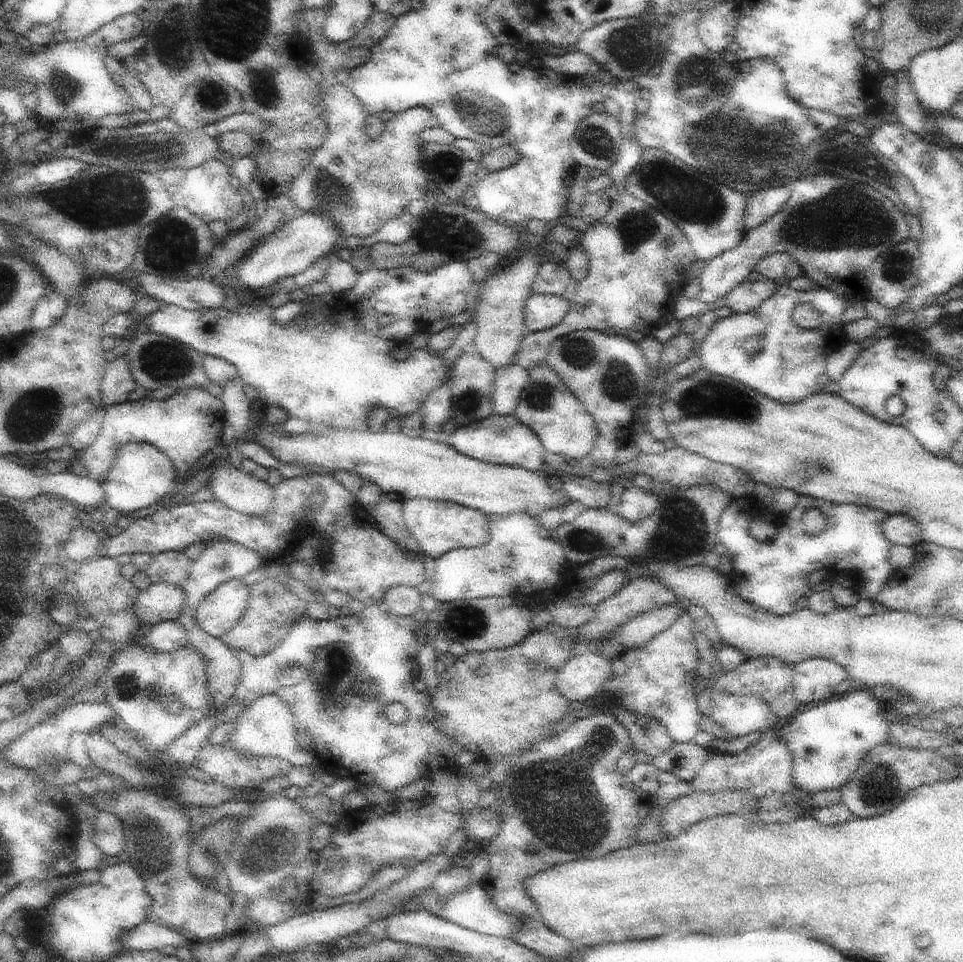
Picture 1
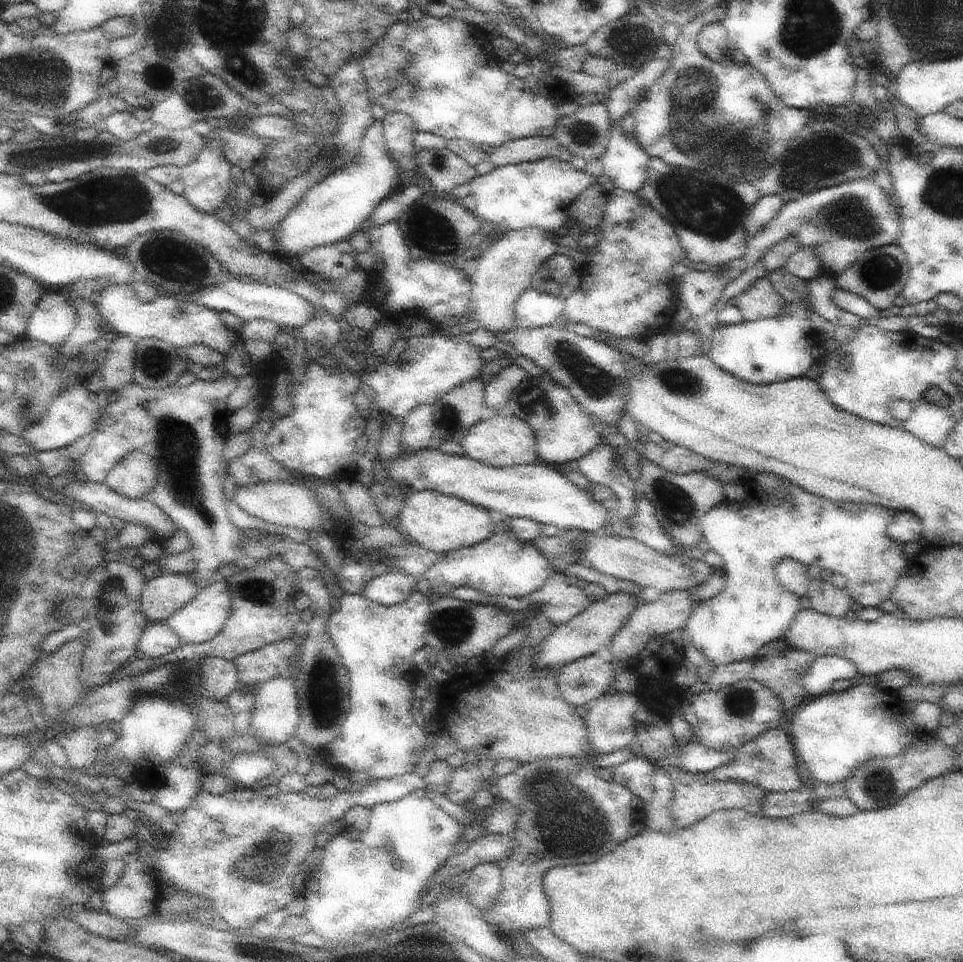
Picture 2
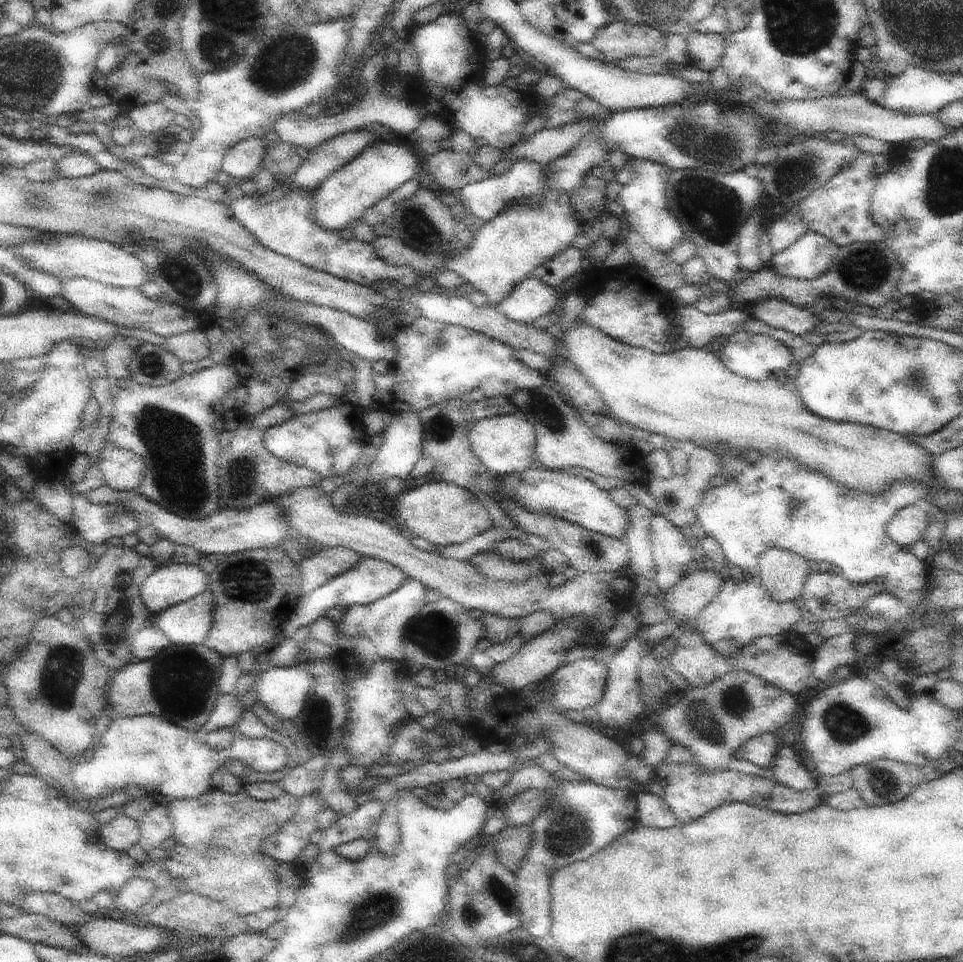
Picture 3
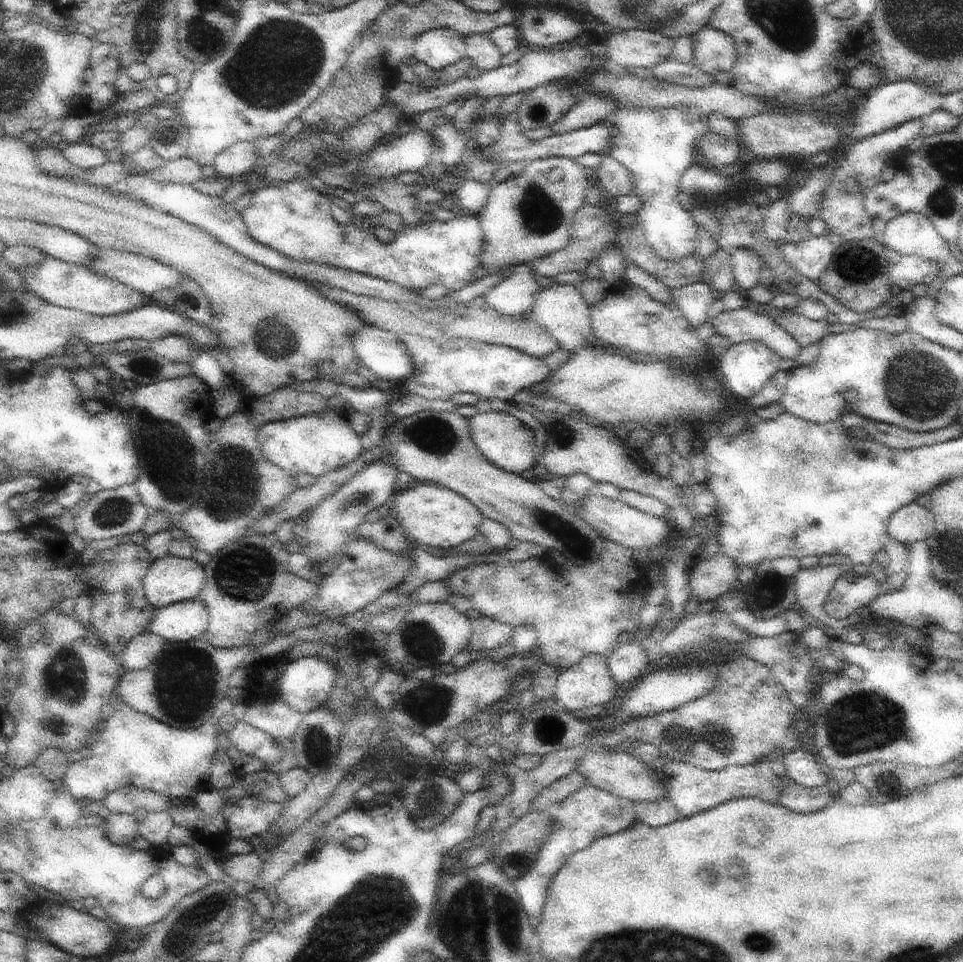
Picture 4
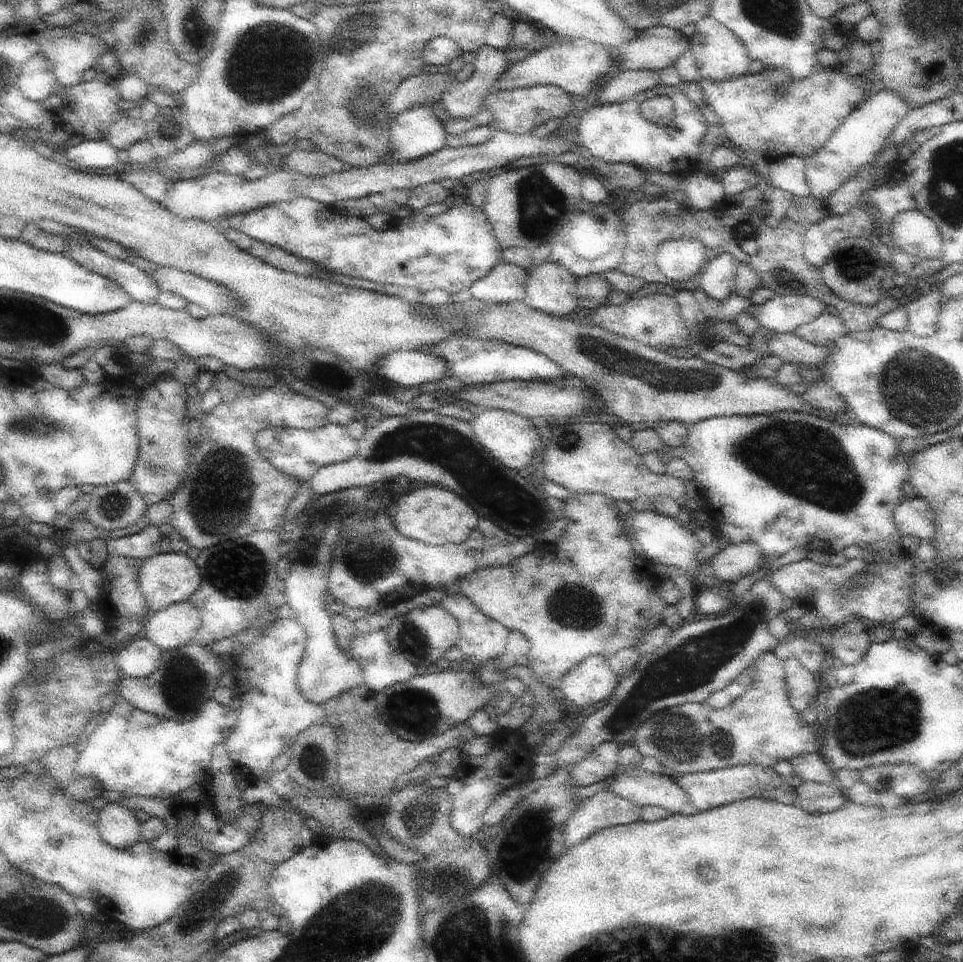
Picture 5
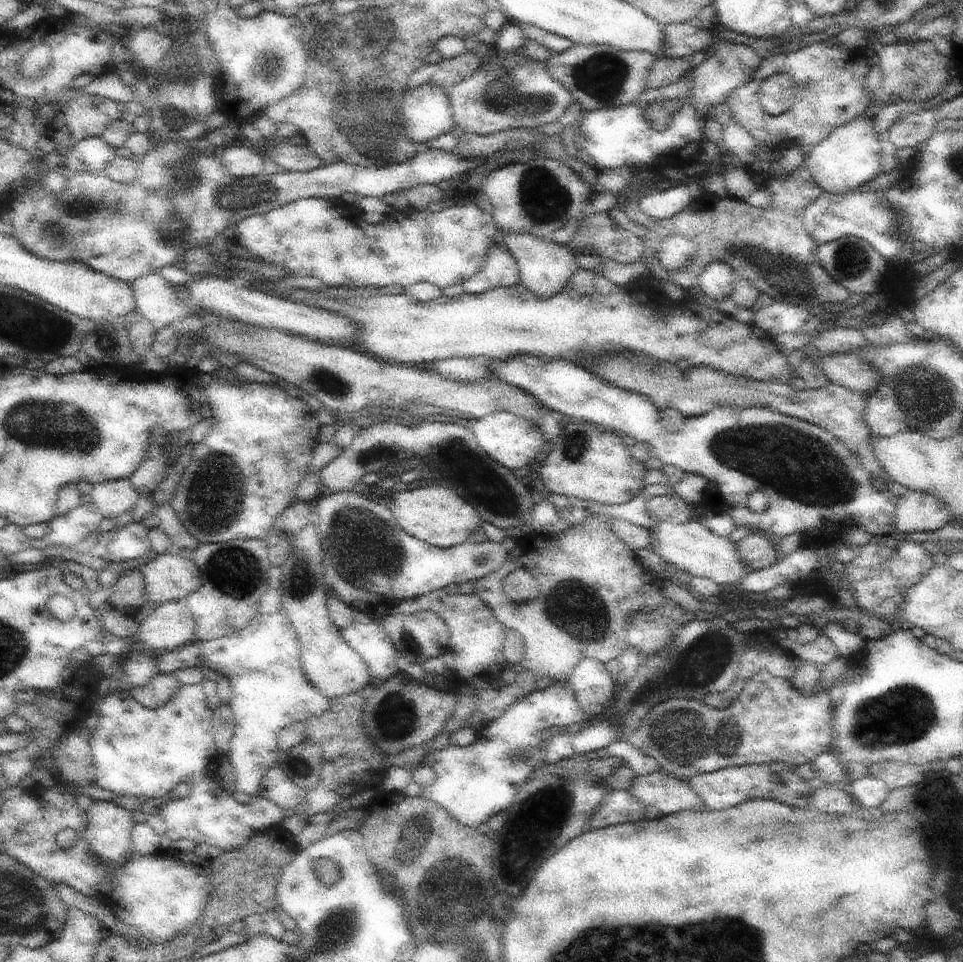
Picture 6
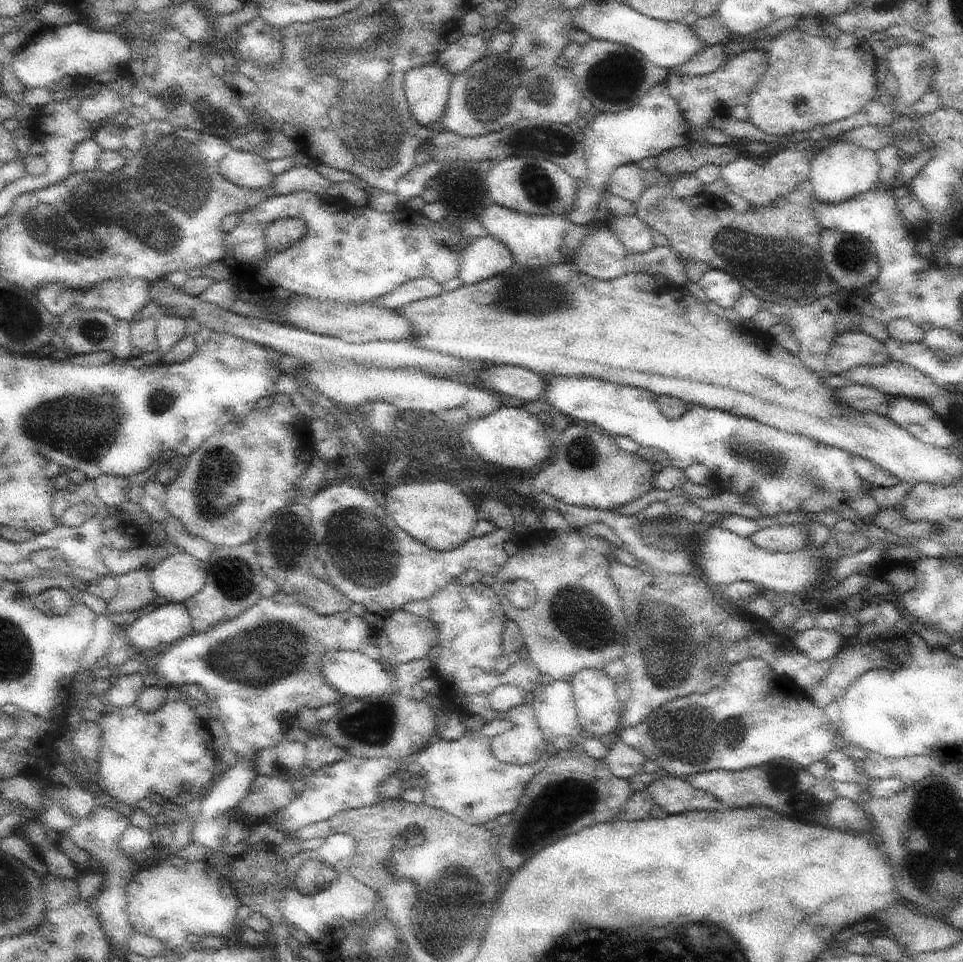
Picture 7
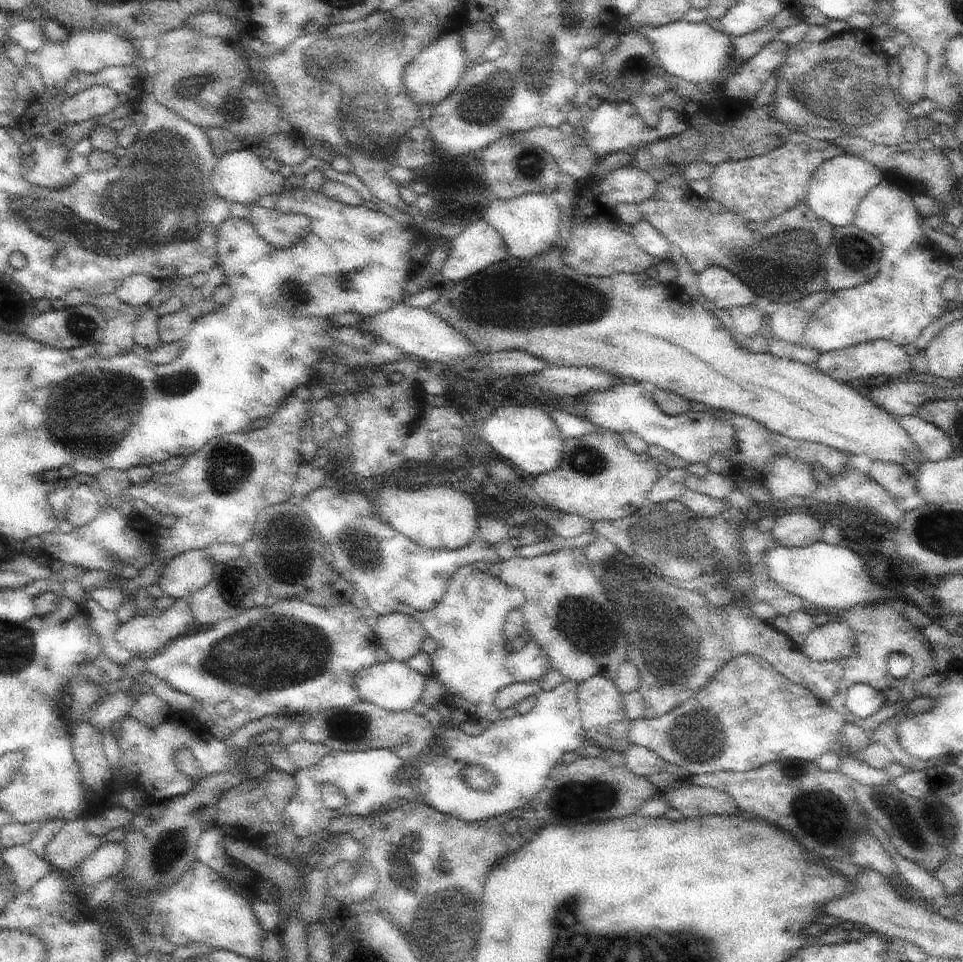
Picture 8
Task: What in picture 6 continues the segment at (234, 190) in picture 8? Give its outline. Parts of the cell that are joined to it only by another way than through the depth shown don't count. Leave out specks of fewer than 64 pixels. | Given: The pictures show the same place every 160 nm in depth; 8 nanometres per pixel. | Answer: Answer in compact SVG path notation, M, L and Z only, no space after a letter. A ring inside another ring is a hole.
M230 145L221 156L222 166L235 178L250 178L263 172L265 155L259 155L253 148Z

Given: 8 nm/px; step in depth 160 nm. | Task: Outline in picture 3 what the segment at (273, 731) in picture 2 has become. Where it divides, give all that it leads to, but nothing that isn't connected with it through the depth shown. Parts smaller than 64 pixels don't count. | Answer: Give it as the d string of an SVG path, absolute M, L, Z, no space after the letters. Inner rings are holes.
M302 664L270 667L256 680L255 689L262 704L280 720L295 721L304 708L315 682Z

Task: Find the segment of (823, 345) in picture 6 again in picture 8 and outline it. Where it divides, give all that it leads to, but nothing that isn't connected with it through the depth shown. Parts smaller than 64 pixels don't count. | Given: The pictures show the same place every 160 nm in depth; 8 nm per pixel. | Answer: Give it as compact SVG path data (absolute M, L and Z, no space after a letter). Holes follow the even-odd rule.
M884 339L872 340L860 346L822 353L816 368L833 380L850 384L852 380L876 376L902 377L912 369L912 357L904 348Z

